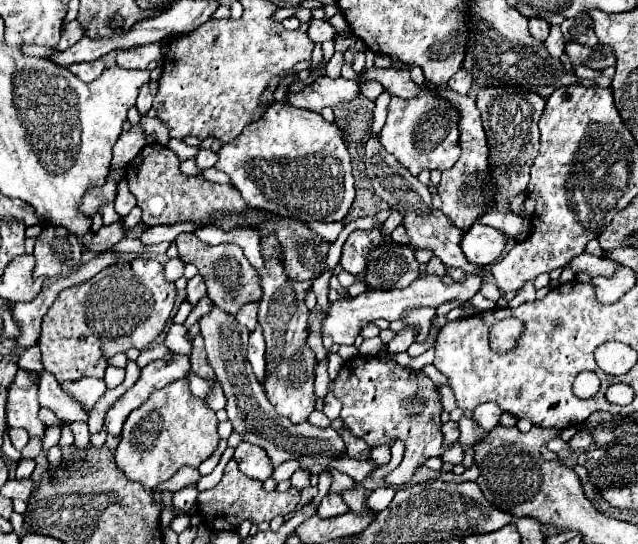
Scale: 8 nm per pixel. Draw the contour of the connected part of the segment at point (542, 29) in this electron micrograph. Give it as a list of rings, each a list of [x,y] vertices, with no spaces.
[[[531,18],[529,20],[529,32],[531,32],[533,38],[543,42],[547,38],[547,34],[549,34],[549,24],[545,20],[541,20],[541,18]]]

